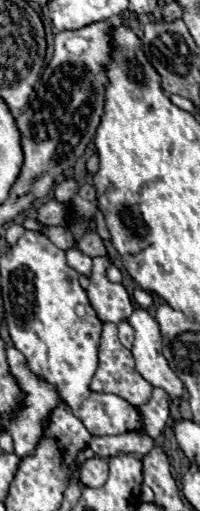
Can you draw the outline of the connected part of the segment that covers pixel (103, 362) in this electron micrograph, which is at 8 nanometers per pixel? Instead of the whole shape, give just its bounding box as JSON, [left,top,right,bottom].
[92,323,152,405]

